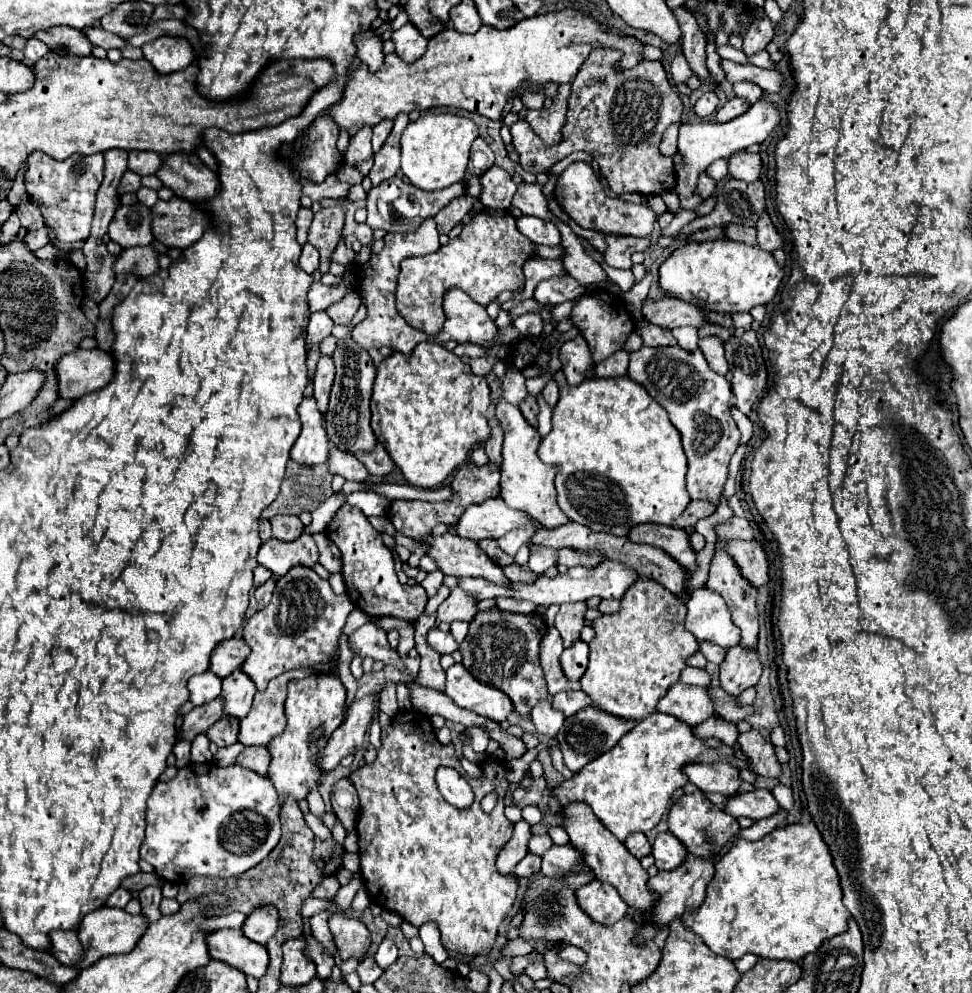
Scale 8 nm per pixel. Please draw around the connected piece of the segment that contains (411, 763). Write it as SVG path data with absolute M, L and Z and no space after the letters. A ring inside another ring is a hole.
M401 711L397 717L393 717L393 723L389 727L383 727L381 729L381 743L383 747L379 749L377 753L377 759L371 763L371 765L363 765L359 767L357 771L353 771L349 777L359 793L359 805L361 805L361 811L359 811L359 819L357 819L357 835L359 835L359 857L361 857L361 877L365 881L365 887L371 895L371 901L393 911L393 913L399 913L405 921L413 923L415 927L421 927L423 923L427 921L435 921L441 929L441 939L443 939L443 945L447 947L447 951L455 951L455 953L461 953L461 955L469 955L469 957L475 957L475 955L489 955L493 951L493 945L495 945L495 939L499 935L499 925L503 923L503 919L509 915L509 911L513 909L513 903L517 901L517 889L519 889L519 877L517 875L501 875L497 871L497 855L501 853L503 845L507 845L507 841L511 839L513 835L513 823L505 817L503 809L505 809L505 803L503 803L503 797L505 797L505 791L509 787L507 779L505 779L505 773L507 773L507 767L505 767L505 761L499 761L499 759L487 759L481 767L483 767L483 777L481 779L471 779L465 775L465 779L469 781L473 793L475 793L475 801L469 809L457 809L453 805L449 805L441 793L437 791L437 785L435 785L435 771L437 767L441 765L449 765L453 769L457 769L461 775L463 775L463 767L455 755L455 747L453 743L449 745L441 745L435 737L435 729L431 725L431 719L427 715L421 715L419 711ZM489 791L499 791L499 803L497 807L491 811L491 813L485 813L481 809L481 799L489 793Z

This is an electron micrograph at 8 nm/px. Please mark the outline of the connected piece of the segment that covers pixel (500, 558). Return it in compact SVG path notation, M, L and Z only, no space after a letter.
M485 539L485 541L479 541L479 547L493 559L493 561L497 561L501 567L505 567L505 565L509 565L509 563L513 563L513 557L509 557L509 555L505 555L499 547L497 547L497 541L493 541L493 539Z

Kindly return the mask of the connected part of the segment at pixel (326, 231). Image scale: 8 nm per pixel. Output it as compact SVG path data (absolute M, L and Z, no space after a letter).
M329 207L315 213L315 219L309 229L309 243L315 245L321 253L321 265L319 265L321 273L329 271L329 257L341 237L343 219L345 219L345 211L341 207Z

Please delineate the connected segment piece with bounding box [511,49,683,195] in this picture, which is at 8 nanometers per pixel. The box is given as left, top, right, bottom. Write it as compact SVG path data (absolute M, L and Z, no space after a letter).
M595 49L589 55L577 79L571 83L567 123L559 145L543 145L527 121L513 123L513 145L527 173L543 173L571 153L587 151L597 157L597 165L615 195L661 195L675 189L673 159L663 157L659 145L665 129L681 121L683 103L669 85L667 73L659 61L641 61L633 69L617 71L615 65L619 57L621 53L615 49Z

